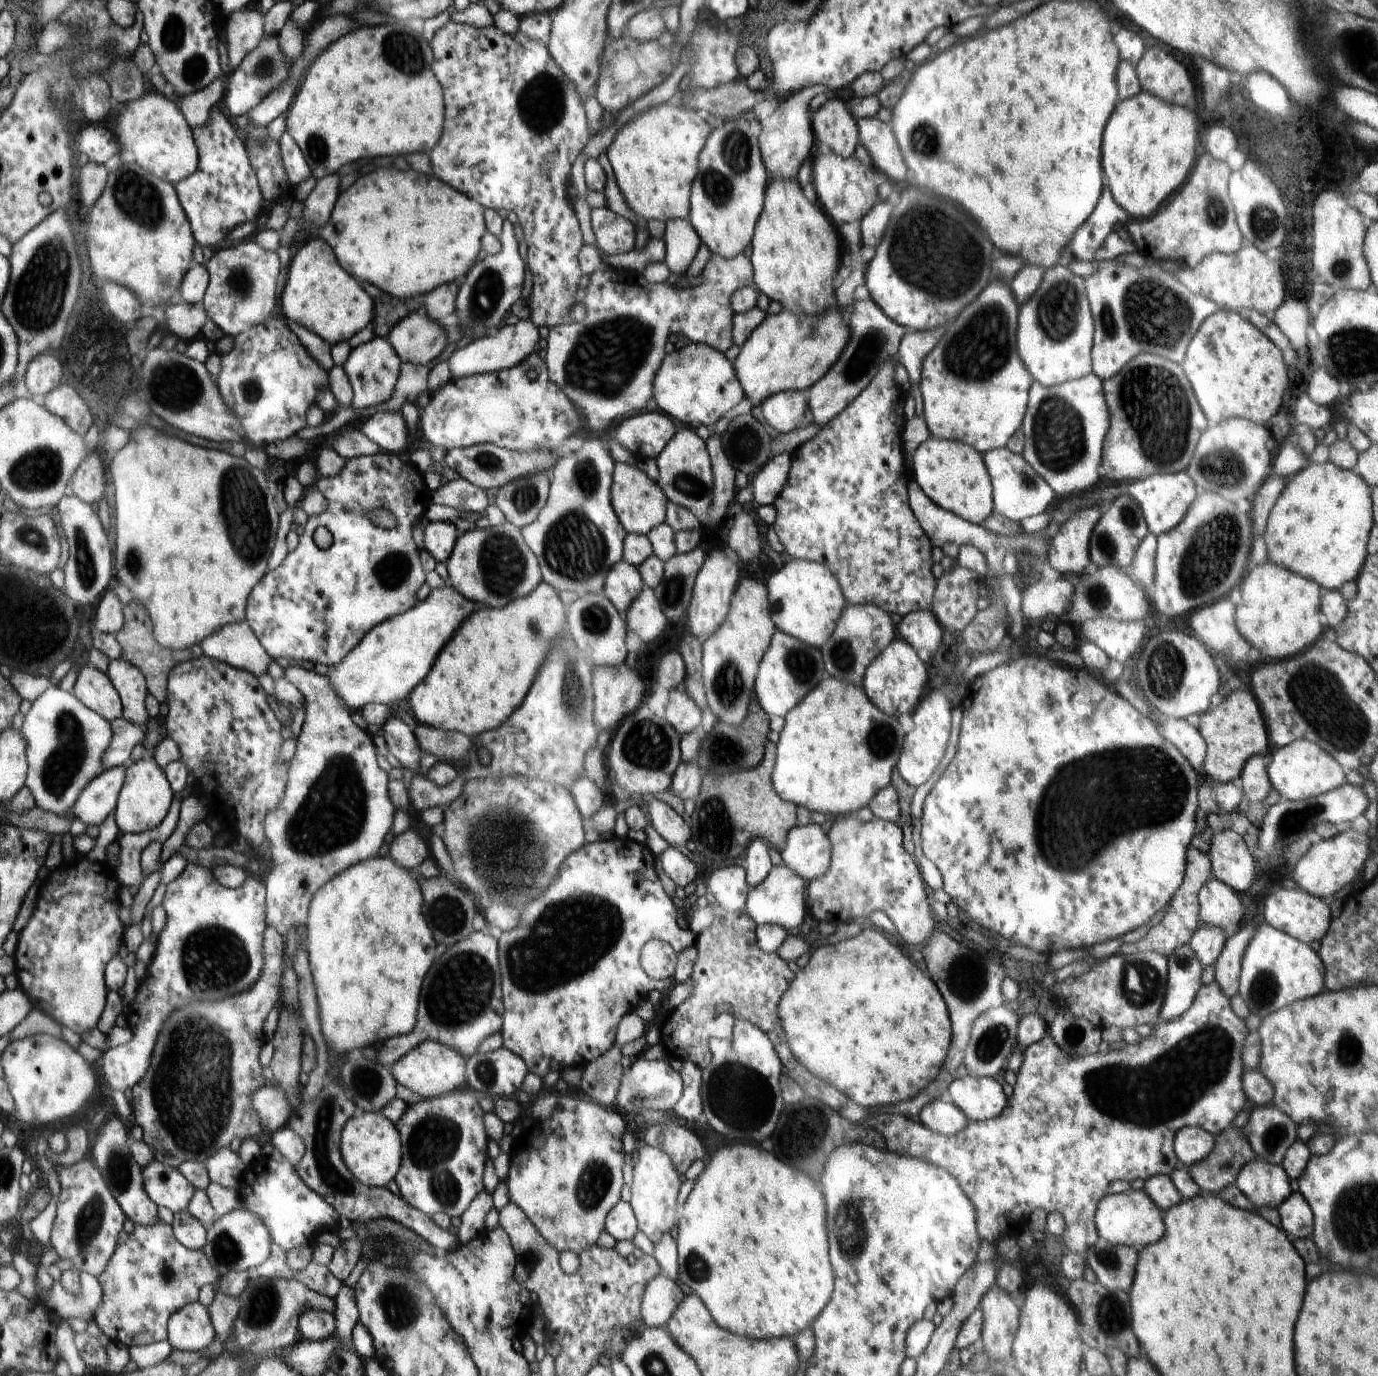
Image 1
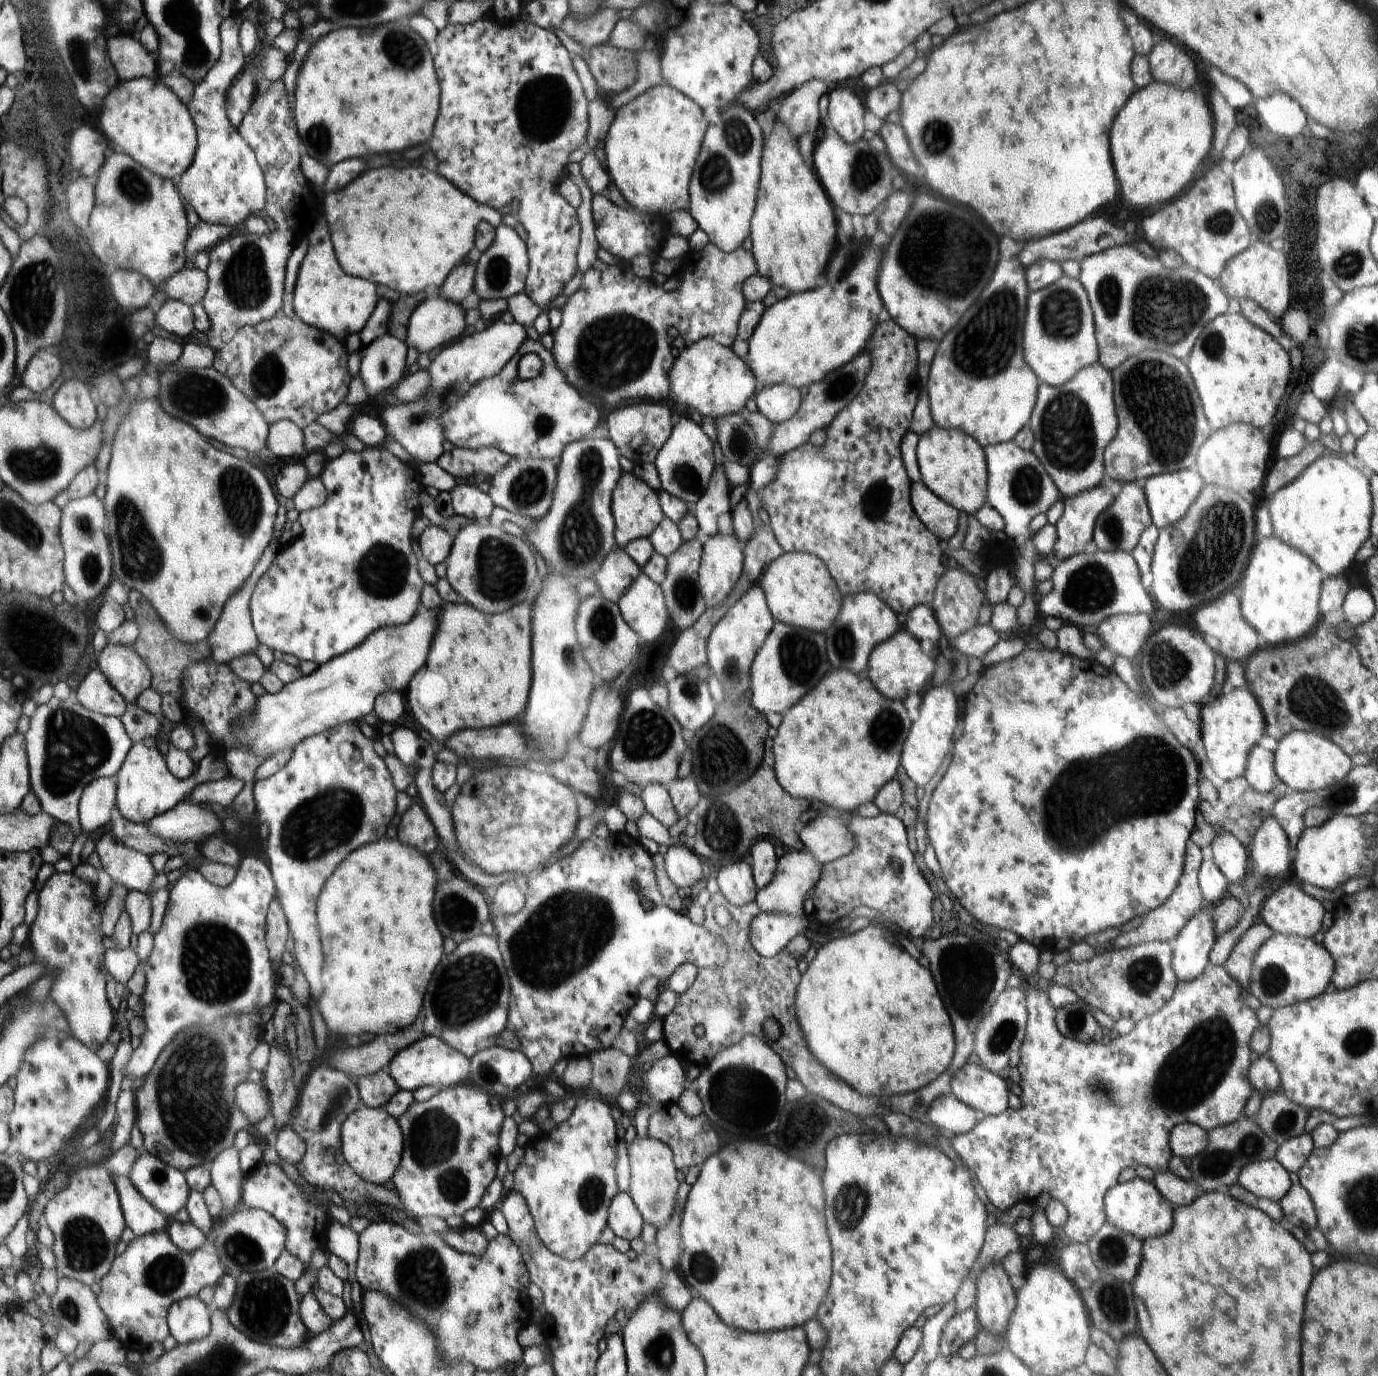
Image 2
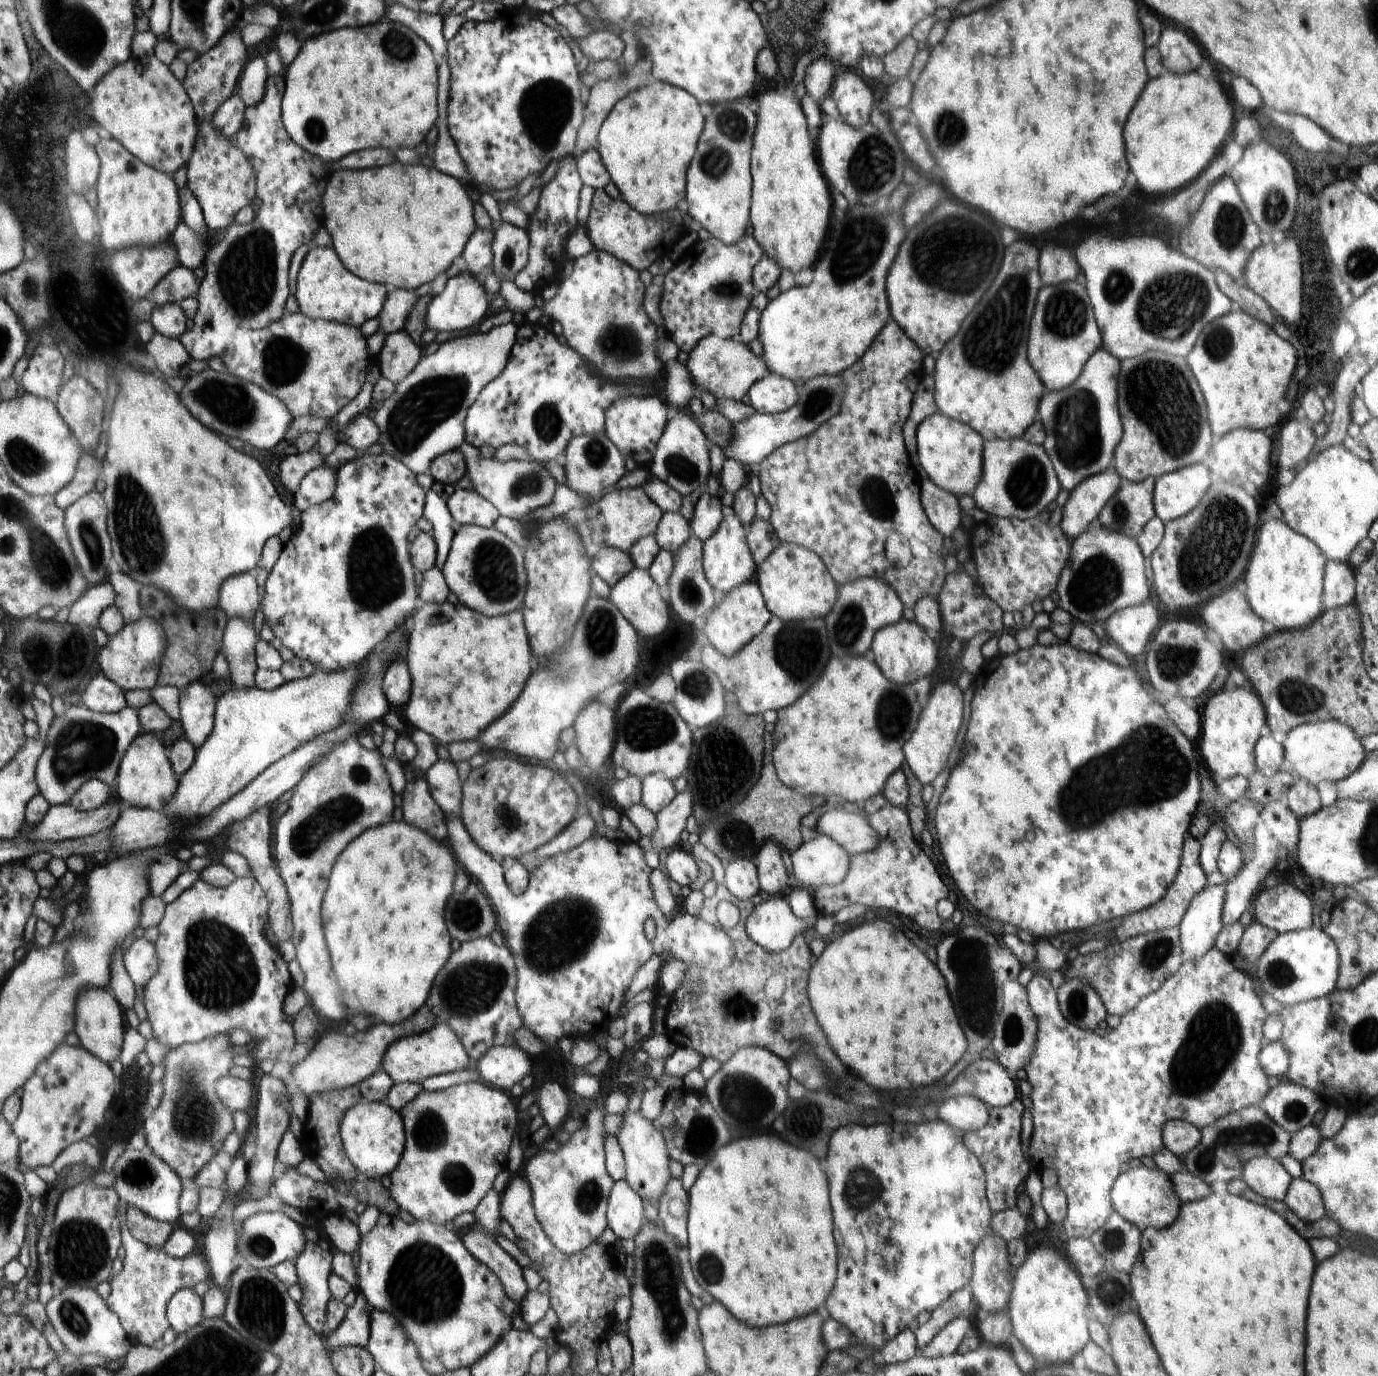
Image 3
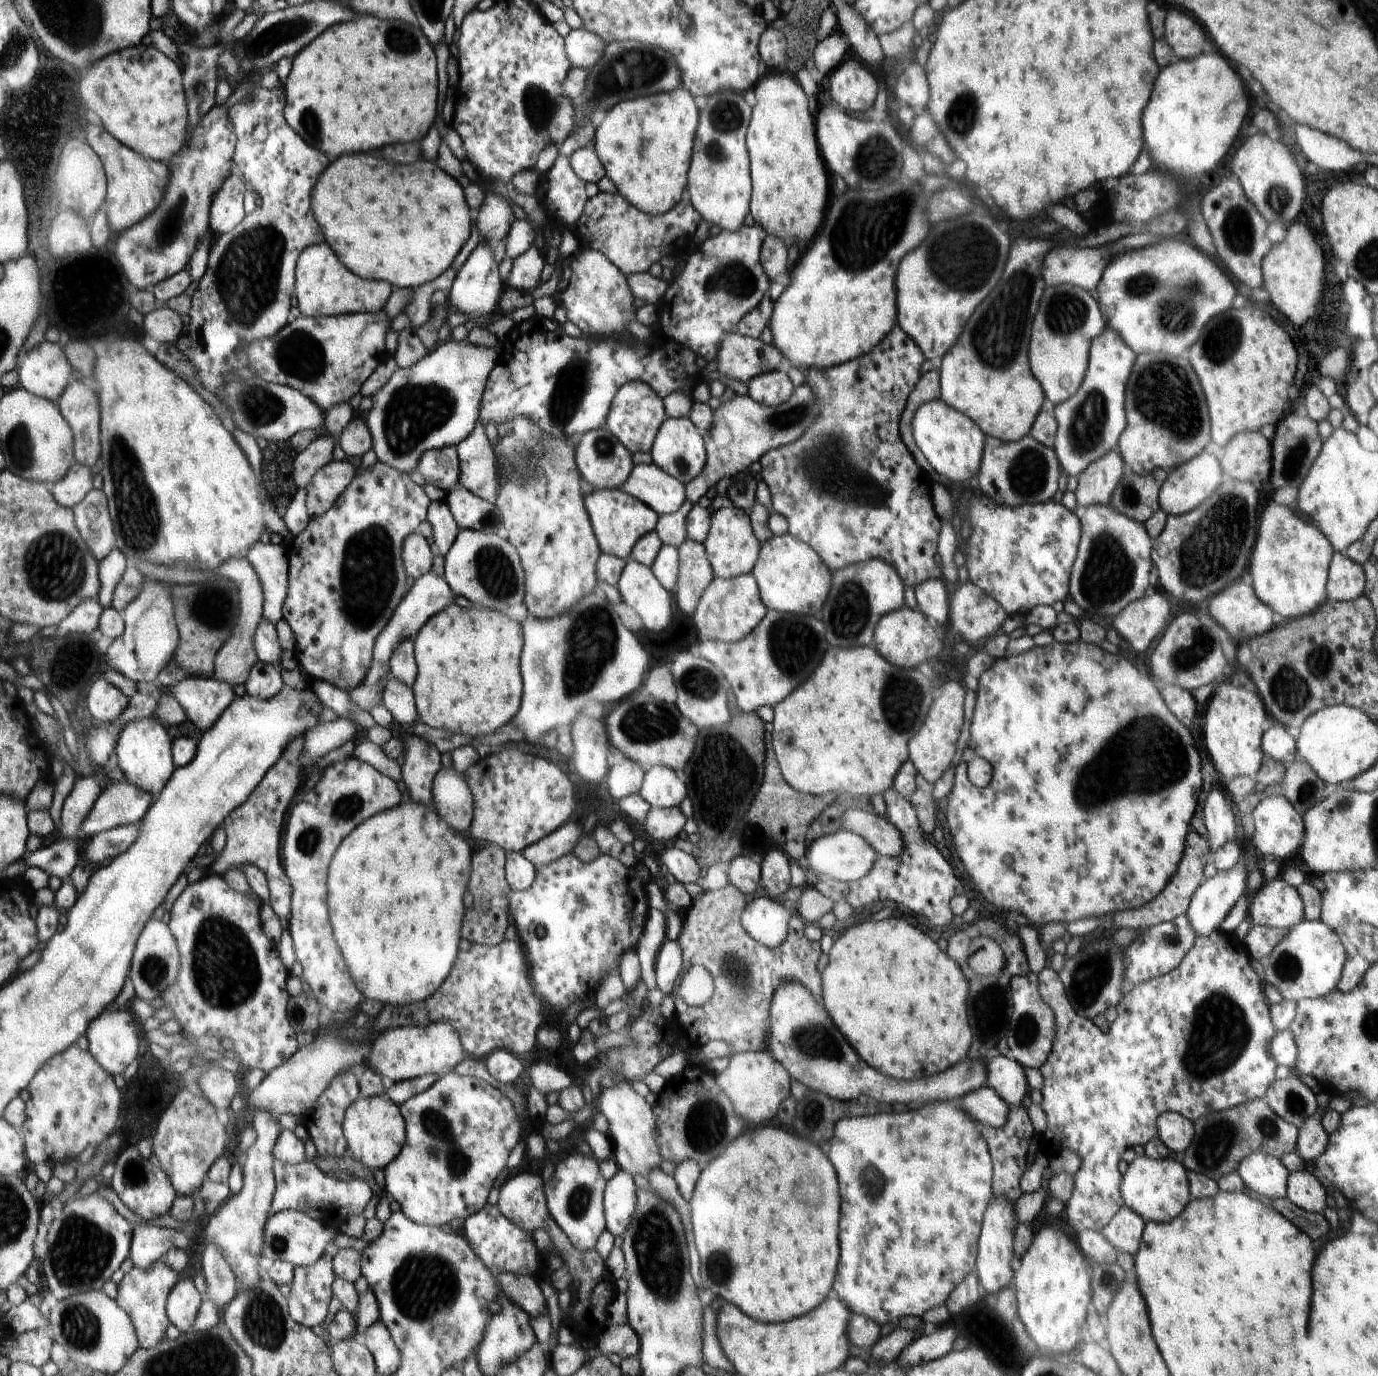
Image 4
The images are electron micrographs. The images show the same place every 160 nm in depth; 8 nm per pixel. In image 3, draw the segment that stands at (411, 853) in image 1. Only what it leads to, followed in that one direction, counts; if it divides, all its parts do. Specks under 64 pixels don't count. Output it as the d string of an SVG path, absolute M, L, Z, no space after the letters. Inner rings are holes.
M425 776L407 782L401 797L404 820L420 828L422 832L428 832L430 836L436 836L436 840L444 842L447 836L445 814L432 798Z

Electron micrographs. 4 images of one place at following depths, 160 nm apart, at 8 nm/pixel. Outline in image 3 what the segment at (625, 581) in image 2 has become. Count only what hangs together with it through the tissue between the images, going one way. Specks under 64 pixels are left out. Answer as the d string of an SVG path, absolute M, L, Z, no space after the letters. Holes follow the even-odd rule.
M601 546L592 560L594 572L610 587L635 567L629 553L614 547Z

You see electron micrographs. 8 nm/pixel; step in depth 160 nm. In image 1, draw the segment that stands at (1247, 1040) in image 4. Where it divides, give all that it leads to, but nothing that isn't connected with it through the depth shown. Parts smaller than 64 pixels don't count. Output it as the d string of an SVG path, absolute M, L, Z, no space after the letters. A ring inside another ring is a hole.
M1212 980L1210 984L1202 984L1194 1002L1180 1018L1176 1020L1170 1020L1170 1022L1156 1022L1152 1026L1152 1034L1147 1038L1140 1038L1138 1045L1126 1044L1122 1049L1110 1050L1108 1053L1094 1052L1094 1054L1084 1054L1084 1056L1072 1056L1054 1042L1054 1038L1049 1034L1046 1034L1042 1040L1034 1044L1030 1044L1030 1047L1026 1048L1023 1052L1024 1059L1022 1060L1022 1066L1016 1074L1016 1084L1014 1084L1014 1094L1010 1098L1010 1103L1007 1108L1000 1116L996 1116L994 1119L989 1121L978 1121L974 1120L968 1123L968 1126L964 1128L964 1131L958 1132L955 1136L943 1136L942 1134L932 1132L930 1128L926 1128L924 1124L914 1122L912 1118L905 1117L901 1114L890 1114L887 1111L878 1111L876 1116L870 1116L864 1126L871 1127L878 1131L886 1139L888 1149L891 1152L898 1152L904 1154L904 1156L910 1156L911 1158L918 1158L918 1160L926 1160L938 1168L944 1168L946 1172L952 1172L960 1185L963 1186L964 1193L971 1198L972 1205L975 1206L976 1210L976 1221L978 1222L978 1230L980 1234L980 1240L988 1242L988 1244L994 1245L996 1238L1000 1234L1008 1234L1014 1230L1020 1230L1020 1228L1026 1229L1026 1224L1022 1224L1036 1208L1042 1208L1047 1213L1058 1212L1062 1214L1062 1218L1065 1221L1064 1230L1064 1243L1068 1250L1075 1254L1086 1254L1095 1244L1099 1241L1100 1234L1099 1230L1096 1229L1096 1206L1099 1206L1102 1202L1102 1194L1106 1194L1106 1188L1112 1180L1124 1180L1126 1182L1133 1182L1136 1178L1144 1182L1150 1180L1152 1176L1158 1175L1170 1175L1172 1170L1176 1168L1178 1162L1177 1156L1173 1151L1173 1141L1176 1132L1180 1128L1186 1126L1199 1127L1204 1131L1207 1131L1210 1135L1215 1136L1220 1132L1229 1128L1236 1116L1244 1108L1246 1102L1246 1094L1244 1094L1244 1086L1242 1086L1243 1072L1246 1070L1244 1062L1242 1062L1242 1048L1247 1034L1249 1033L1247 1020L1243 1020L1234 1010L1232 1010L1231 999L1228 996L1224 996L1224 992L1220 990L1220 986L1216 983L1216 980Z

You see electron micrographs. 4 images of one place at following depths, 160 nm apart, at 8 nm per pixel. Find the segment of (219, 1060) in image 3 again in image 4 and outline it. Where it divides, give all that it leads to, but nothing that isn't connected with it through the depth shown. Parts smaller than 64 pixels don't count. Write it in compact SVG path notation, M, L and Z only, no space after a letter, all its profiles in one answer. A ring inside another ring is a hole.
M182 1087L174 1093L170 1107L165 1110L157 1127L153 1151L158 1156L164 1172L170 1176L172 1184L180 1196L192 1196L203 1187L207 1179L208 1168L220 1159L226 1148L226 1132L214 1112L214 1105L203 1096L195 1096Z

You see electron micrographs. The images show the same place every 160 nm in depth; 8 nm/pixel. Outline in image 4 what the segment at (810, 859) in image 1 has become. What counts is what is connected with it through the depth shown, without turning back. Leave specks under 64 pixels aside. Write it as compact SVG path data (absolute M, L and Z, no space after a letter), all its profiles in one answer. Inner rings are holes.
M858 808L846 810L840 818L840 824L842 829L864 836L864 840L868 840L872 850L876 850L880 857L896 858L906 848L902 832L886 817L876 813L864 812Z

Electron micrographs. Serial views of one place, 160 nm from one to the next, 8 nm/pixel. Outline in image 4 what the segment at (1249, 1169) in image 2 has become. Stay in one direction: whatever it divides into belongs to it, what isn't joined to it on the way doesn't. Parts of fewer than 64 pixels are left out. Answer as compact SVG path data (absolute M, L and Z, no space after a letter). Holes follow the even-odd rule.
M1254 1152L1240 1162L1236 1172L1243 1184L1260 1196L1287 1197L1289 1171L1276 1155Z

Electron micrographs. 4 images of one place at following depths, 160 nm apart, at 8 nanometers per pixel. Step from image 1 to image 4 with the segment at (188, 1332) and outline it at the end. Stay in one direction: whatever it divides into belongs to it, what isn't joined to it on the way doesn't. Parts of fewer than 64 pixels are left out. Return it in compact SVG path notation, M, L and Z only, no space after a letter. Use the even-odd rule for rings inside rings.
M189 1278L180 1280L172 1290L172 1295L168 1298L168 1313L172 1323L178 1326L183 1334L191 1331L203 1300L204 1296L200 1295Z

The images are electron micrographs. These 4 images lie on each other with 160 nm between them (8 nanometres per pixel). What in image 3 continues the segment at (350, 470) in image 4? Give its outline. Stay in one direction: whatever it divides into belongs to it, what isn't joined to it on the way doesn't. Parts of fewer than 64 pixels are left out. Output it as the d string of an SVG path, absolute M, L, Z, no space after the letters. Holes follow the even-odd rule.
M324 465L310 472L299 484L299 490L293 494L293 504L303 511L308 507L326 502L335 491L335 469Z

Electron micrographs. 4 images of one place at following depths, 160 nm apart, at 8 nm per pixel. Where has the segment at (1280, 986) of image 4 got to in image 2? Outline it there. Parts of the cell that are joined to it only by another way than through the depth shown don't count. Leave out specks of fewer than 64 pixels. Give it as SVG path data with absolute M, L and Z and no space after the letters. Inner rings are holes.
M1273 932L1254 955L1248 990L1262 1005L1277 1009L1318 997L1331 988L1334 961L1319 938Z

